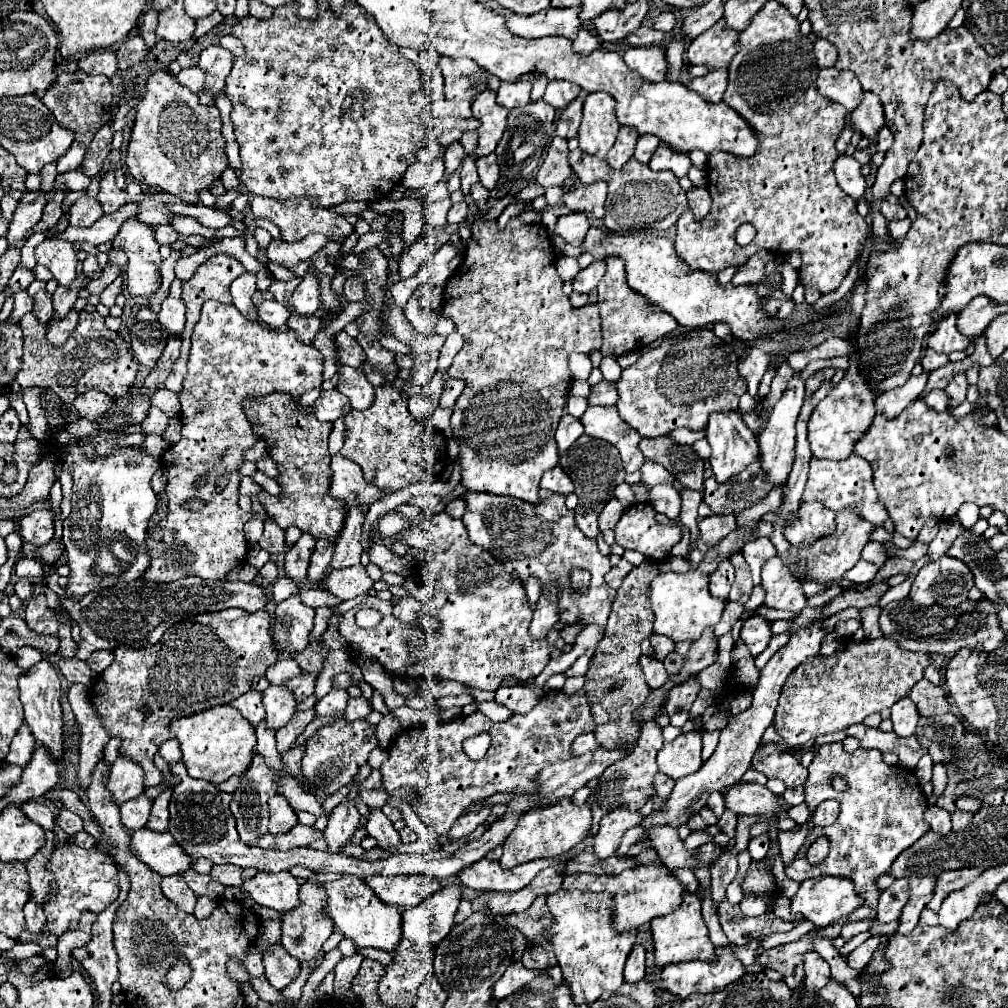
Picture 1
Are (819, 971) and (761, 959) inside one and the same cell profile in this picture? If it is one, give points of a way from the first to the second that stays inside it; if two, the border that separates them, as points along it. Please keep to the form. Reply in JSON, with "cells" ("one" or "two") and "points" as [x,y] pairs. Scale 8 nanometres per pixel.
{"cells":"two","points":[[805,977],[805,972],[803,969],[803,955],[807,951],[813,949]]}

